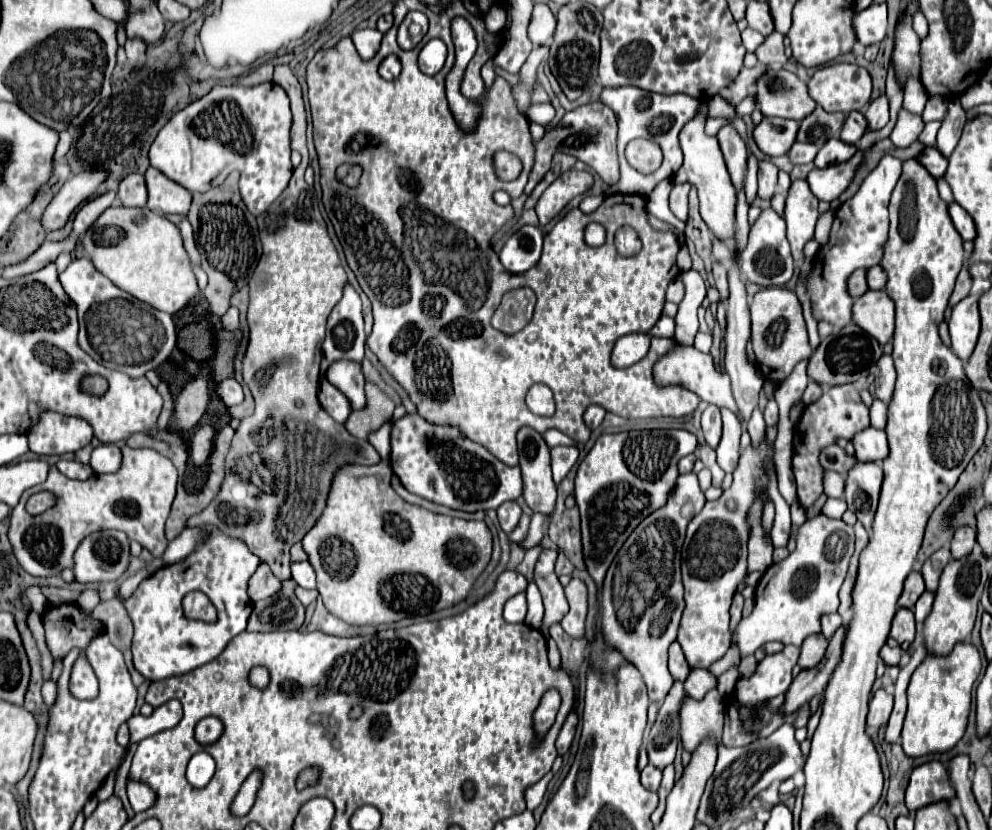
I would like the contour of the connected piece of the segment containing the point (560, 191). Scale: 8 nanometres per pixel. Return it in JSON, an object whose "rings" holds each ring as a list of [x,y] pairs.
{"rings":[[[567,170],[563,172],[539,198],[537,202],[537,216],[539,216],[539,224],[545,226],[549,220],[553,220],[563,208],[565,204],[577,196],[577,194],[585,194],[593,184],[593,176],[589,172],[581,172],[581,170]]]}

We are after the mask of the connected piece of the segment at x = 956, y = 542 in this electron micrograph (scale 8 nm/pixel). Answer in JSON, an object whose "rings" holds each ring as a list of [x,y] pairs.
{"rings":[[[959,526],[953,534],[951,540],[951,554],[953,558],[963,558],[967,556],[967,552],[971,552],[971,548],[975,546],[975,530],[969,526]]]}

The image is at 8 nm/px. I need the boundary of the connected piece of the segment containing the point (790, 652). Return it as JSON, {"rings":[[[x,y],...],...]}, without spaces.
{"rings":[[[785,646],[779,654],[765,656],[755,674],[751,678],[741,678],[735,686],[735,700],[739,700],[743,706],[753,708],[771,696],[779,696],[787,692],[787,686],[791,684],[793,676],[791,670],[797,664],[799,648],[797,646]]]}

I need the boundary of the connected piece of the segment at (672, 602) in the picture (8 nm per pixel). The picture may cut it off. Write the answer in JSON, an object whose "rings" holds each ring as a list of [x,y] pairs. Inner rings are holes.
{"rings":[[[695,472],[681,474],[675,488],[669,492],[665,506],[643,518],[641,524],[631,532],[609,566],[601,592],[601,626],[605,642],[615,646],[631,664],[639,668],[649,688],[649,700],[653,702],[661,702],[673,686],[673,676],[667,668],[667,648],[677,638],[677,628],[685,606],[679,554],[687,522],[691,516],[695,516],[695,512],[691,512],[691,504],[699,504],[699,508],[705,504],[705,496],[699,488]],[[653,622],[667,622],[661,634],[655,634]]]}

